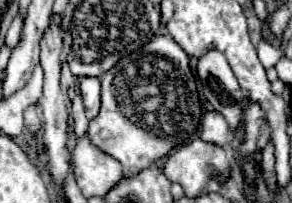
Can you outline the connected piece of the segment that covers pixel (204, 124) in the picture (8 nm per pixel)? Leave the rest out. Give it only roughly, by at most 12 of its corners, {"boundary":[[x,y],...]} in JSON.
{"boundary":[[204,112],[198,136],[222,146],[230,126],[220,112]]}

